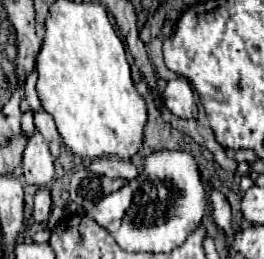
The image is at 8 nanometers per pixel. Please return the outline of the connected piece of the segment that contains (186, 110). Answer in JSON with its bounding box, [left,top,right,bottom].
[163,77,195,119]

